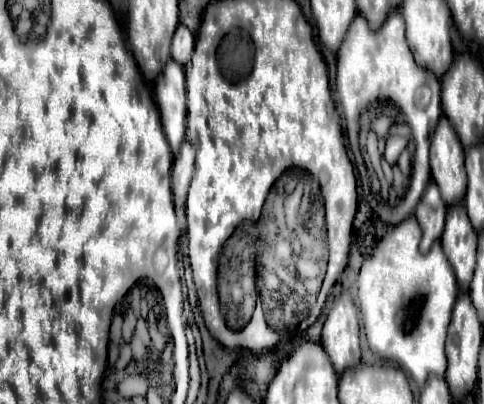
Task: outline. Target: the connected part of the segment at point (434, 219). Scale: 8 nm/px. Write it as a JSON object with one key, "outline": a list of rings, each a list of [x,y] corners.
{"outline":[[[431,180],[421,202],[417,204],[417,210],[415,210],[415,218],[423,230],[421,252],[429,252],[431,244],[441,238],[441,232],[445,226],[445,214],[447,214],[447,206],[441,200],[435,180]]]}

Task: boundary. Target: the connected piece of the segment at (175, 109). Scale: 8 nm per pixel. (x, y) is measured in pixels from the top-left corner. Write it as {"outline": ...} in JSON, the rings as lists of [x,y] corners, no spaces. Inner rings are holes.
{"outline":[[[173,58],[161,70],[155,80],[155,102],[161,112],[165,136],[173,154],[185,138],[185,114],[187,114],[187,92],[185,92],[185,70]]]}

